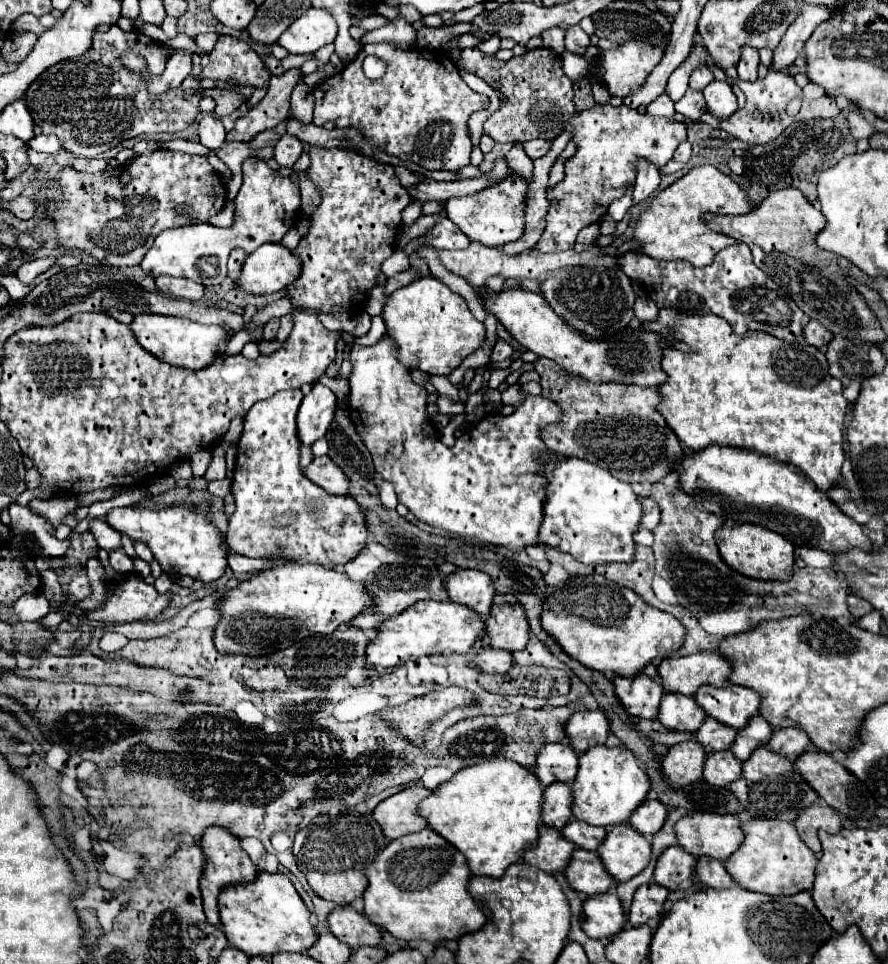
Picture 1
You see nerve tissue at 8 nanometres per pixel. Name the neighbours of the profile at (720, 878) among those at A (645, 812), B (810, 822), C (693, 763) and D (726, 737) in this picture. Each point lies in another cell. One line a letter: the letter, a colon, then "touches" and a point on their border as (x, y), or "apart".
A: apart
B: apart
C: apart
D: apart

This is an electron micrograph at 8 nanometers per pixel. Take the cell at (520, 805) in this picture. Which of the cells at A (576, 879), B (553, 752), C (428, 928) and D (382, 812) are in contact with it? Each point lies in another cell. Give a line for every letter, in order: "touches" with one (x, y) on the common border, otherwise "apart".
A: apart
B: touches (537, 778)
C: touches (453, 845)
D: touches (420, 813)

